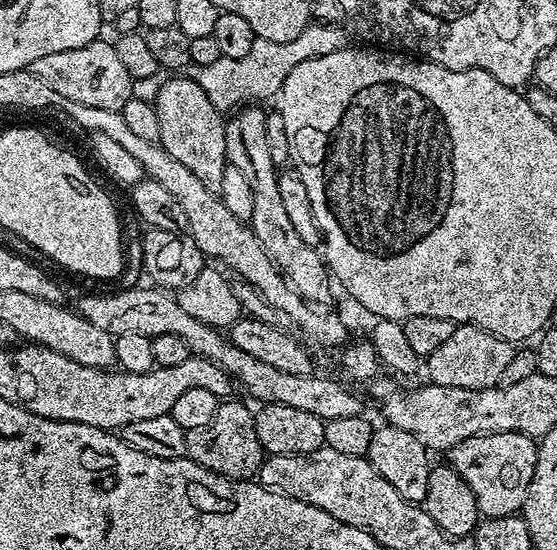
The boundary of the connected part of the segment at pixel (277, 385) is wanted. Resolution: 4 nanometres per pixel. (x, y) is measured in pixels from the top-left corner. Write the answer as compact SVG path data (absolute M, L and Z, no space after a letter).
M141 285L129 291L116 289L113 295L84 295L80 299L78 310L86 317L86 321L94 321L94 325L113 333L125 331L151 336L182 337L191 354L214 361L239 386L241 383L254 398L260 399L261 404L294 405L294 409L314 413L314 417L325 421L334 417L354 417L361 414L359 397L350 388L343 387L338 380L319 373L310 375L282 373L282 369L274 369L274 365L266 365L266 361L258 361L258 357L250 357L250 353L238 349L238 345L234 345L223 330L198 321L198 317L190 317L190 313L186 313L186 309L178 305L175 294L155 285Z

